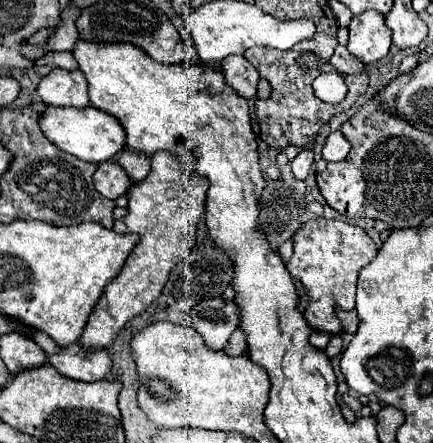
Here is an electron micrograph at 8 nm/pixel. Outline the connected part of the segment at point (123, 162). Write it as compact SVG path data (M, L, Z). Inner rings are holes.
M123 150L117 158L117 164L127 172L133 184L141 182L149 174L149 158L139 156L139 154L129 154L129 150Z

